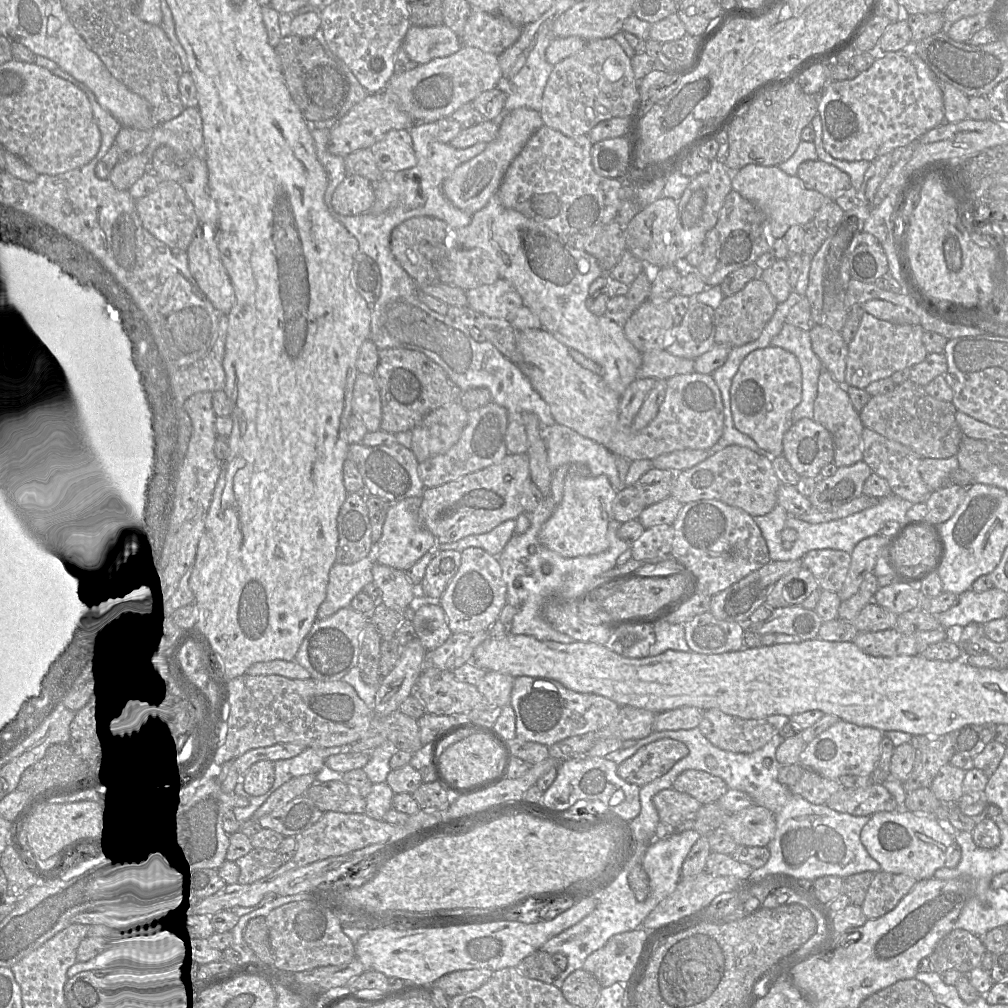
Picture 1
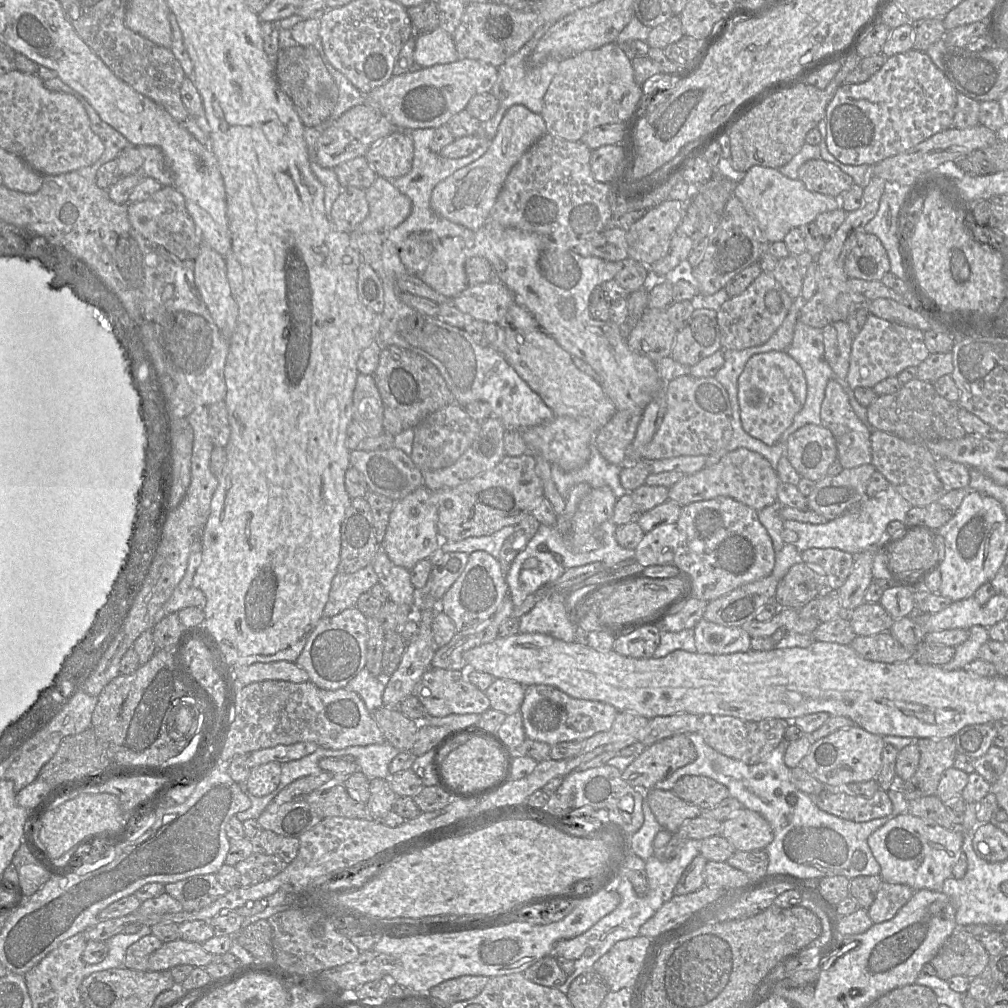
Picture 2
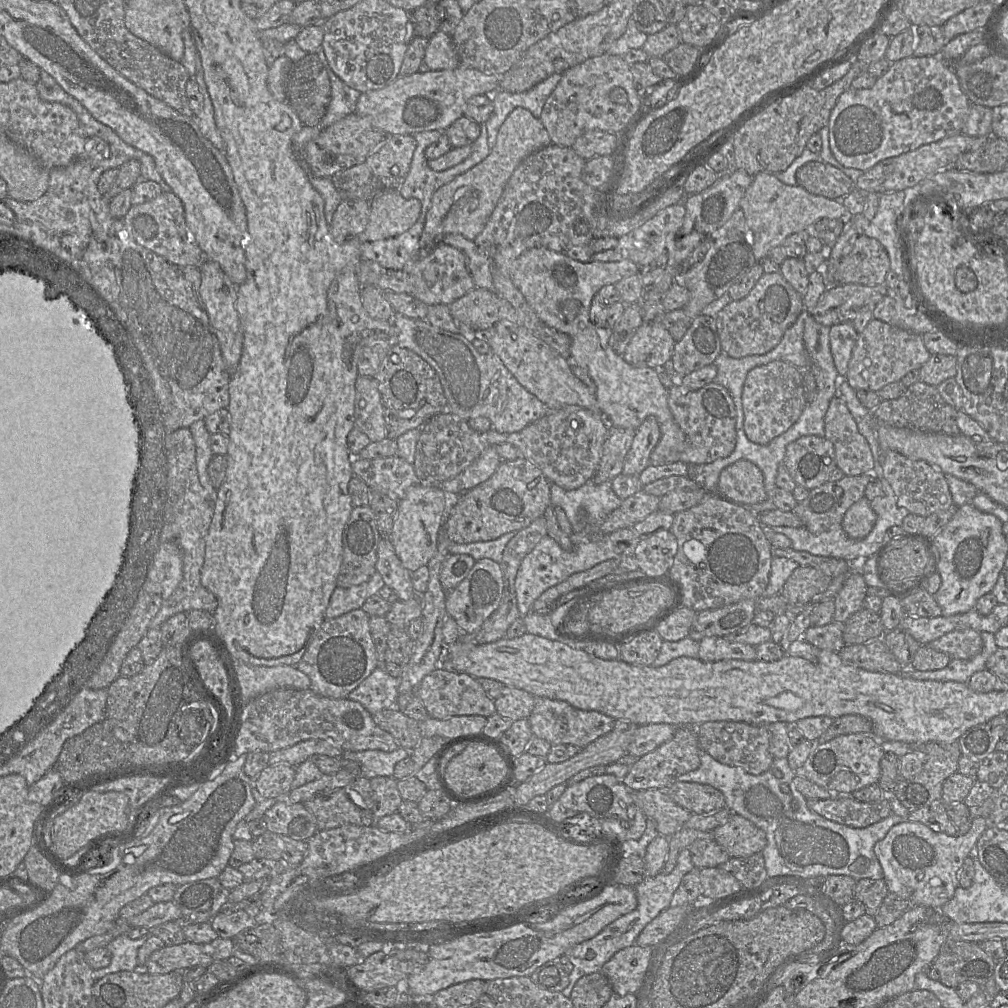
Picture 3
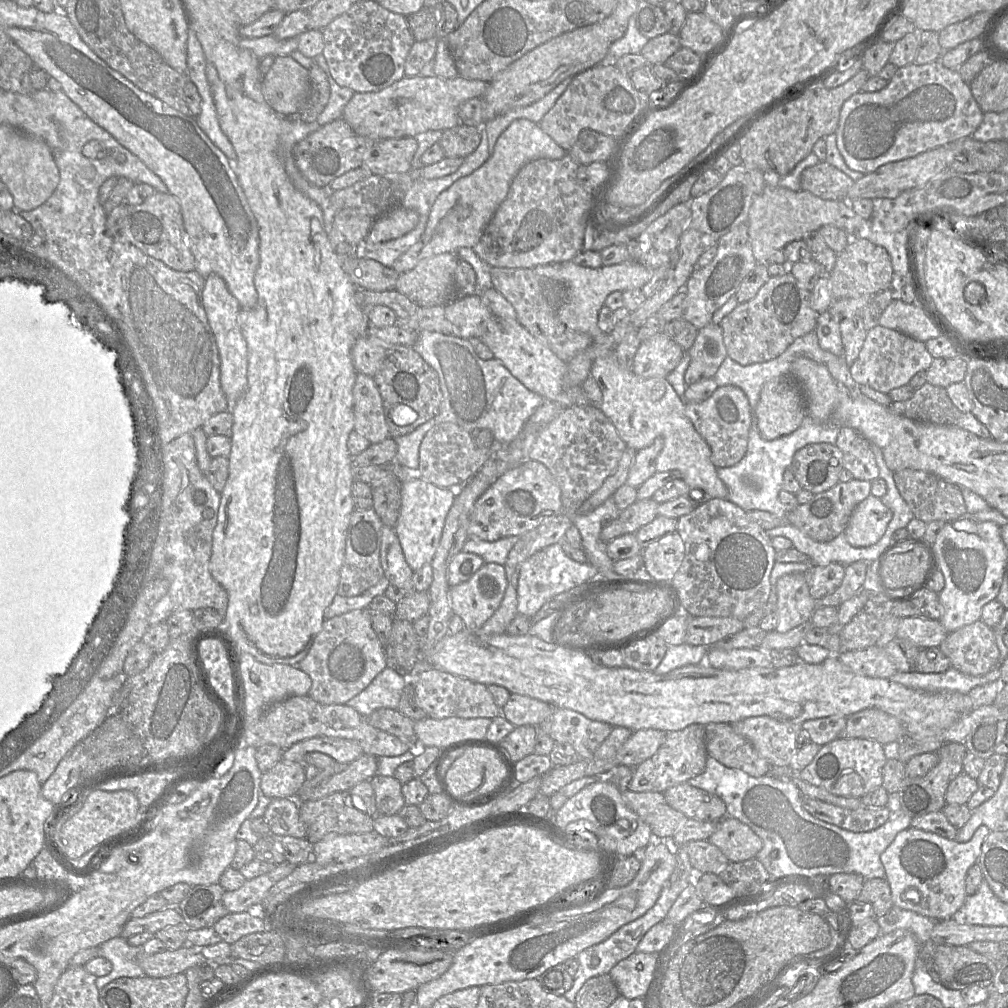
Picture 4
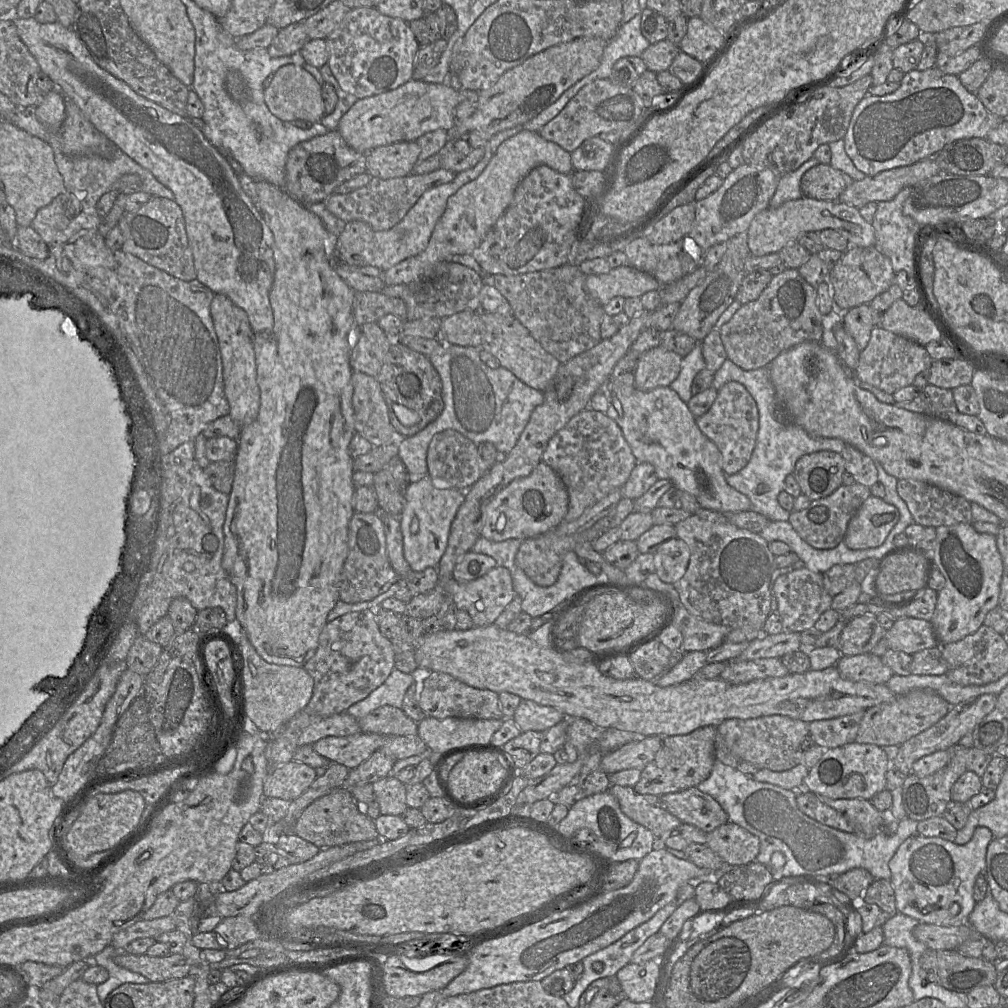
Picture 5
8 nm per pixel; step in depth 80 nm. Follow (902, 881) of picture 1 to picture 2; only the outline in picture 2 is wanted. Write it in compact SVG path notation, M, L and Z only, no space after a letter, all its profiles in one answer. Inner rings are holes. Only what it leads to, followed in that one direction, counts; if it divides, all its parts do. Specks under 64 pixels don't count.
M882 882L876 898L867 910L873 924L892 919L910 900L914 890L902 884Z

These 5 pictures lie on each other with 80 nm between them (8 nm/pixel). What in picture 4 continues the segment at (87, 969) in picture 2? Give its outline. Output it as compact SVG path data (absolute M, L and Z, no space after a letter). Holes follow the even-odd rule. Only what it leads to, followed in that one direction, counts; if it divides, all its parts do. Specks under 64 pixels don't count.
M122 936L109 939L99 946L99 956L112 964L109 974L96 978L98 990L120 977L144 977L146 974L139 965L142 946L131 946Z

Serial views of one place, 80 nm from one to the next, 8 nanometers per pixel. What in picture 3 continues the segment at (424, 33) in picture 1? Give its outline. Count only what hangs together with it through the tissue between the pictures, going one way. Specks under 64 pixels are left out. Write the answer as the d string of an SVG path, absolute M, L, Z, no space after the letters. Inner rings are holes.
M438 30L429 38L423 63L431 71L452 70L459 66L451 36Z

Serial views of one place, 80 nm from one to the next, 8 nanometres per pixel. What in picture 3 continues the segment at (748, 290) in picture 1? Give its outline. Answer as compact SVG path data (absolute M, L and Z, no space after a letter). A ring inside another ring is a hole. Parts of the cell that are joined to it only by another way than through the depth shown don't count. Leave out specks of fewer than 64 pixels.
M764 273L743 299L731 301L716 317L721 349L732 358L763 355L775 348L804 308L802 296L781 273Z

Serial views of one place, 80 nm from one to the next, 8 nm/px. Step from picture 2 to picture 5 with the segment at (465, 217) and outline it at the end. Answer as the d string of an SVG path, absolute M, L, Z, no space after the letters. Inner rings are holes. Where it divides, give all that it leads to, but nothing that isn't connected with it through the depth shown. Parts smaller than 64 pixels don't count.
M522 128L517 134L503 141L479 177L448 198L446 209L436 223L425 250L384 272L385 285L409 284L426 267L435 267L442 261L449 261L449 257L453 255L472 254L511 204L519 183L532 169L540 165L546 165L562 174L571 175L574 171L571 154L558 144L545 140L538 132Z

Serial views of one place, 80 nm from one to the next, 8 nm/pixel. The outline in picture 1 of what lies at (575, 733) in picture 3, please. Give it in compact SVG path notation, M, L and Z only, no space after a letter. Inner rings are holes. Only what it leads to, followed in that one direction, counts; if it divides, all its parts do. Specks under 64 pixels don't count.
M530 676L515 678L510 706L516 717L516 737L546 746L568 737L604 729L620 709L616 702L604 696L575 692L557 681Z

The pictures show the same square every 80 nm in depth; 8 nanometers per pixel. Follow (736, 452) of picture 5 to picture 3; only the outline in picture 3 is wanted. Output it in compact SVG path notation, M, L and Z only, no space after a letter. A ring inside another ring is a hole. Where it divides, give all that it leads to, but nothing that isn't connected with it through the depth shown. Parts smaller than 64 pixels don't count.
M682 379L668 389L669 409L687 438L687 448L679 455L679 461L688 465L704 465L714 462L717 459L729 456L736 446L736 410L733 399L728 390L720 384L712 382L704 387L691 391L683 384Z

